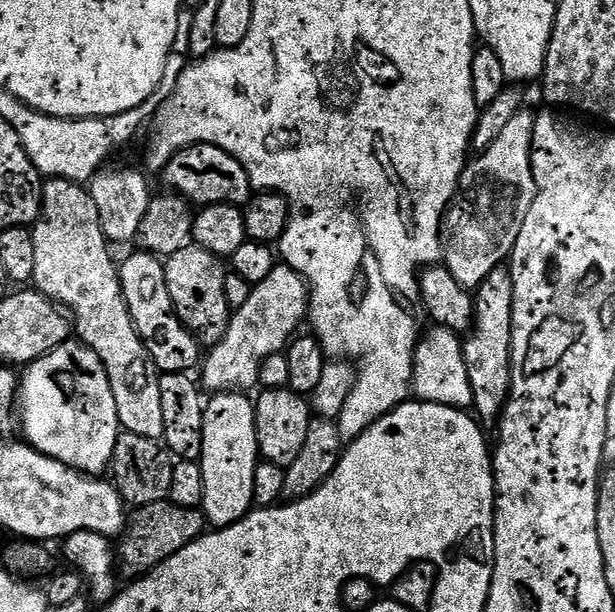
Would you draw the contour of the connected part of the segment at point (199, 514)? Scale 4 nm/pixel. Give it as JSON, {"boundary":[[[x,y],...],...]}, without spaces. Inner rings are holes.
{"boundary":[[[171,501],[138,507],[128,516],[125,530],[119,536],[121,544],[118,542],[115,547],[120,574],[132,581],[148,571],[155,571],[163,561],[175,557],[179,549],[187,549],[187,545],[201,538],[206,531],[207,520],[200,507],[180,507]]]}

